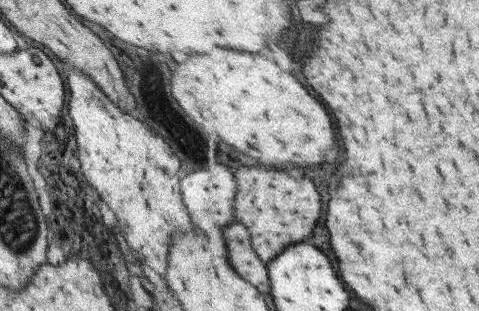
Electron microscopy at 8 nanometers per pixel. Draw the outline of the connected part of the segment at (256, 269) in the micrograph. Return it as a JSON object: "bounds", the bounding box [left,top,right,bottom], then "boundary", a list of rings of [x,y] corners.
{"bounds":[228,224,272,294],"boundary":[[[234,224],[228,228],[228,246],[232,246],[232,262],[236,262],[236,270],[248,278],[248,282],[256,282],[264,294],[272,292],[268,264],[254,250],[252,234],[244,224]]]}

